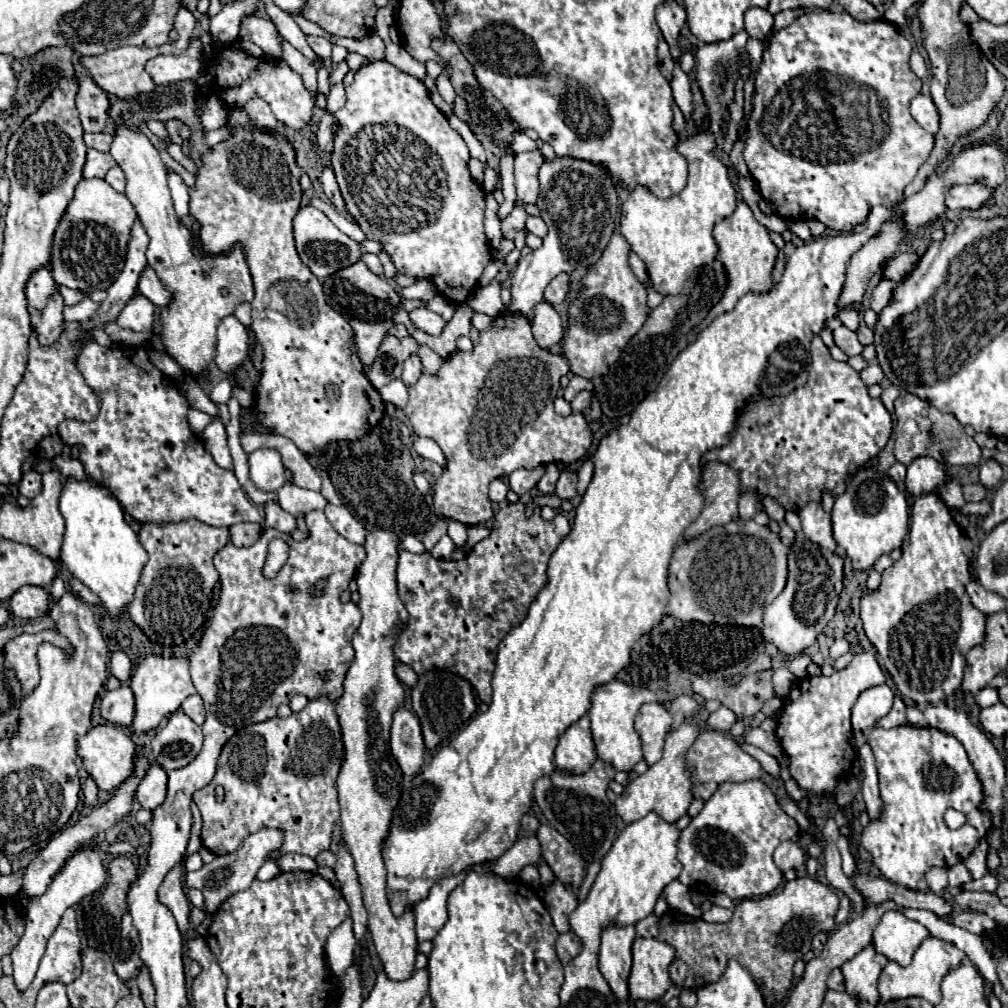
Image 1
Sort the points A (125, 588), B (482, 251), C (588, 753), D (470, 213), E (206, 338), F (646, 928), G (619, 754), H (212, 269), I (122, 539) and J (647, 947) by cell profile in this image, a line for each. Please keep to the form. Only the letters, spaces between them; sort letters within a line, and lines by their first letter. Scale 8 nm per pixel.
A I
B D
C
E H
F
G
J

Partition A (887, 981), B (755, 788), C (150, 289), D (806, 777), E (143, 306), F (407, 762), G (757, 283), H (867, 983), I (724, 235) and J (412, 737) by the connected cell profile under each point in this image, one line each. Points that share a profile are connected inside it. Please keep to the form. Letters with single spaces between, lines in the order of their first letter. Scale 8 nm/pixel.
A
B
C
D
E
F J
G I
H

